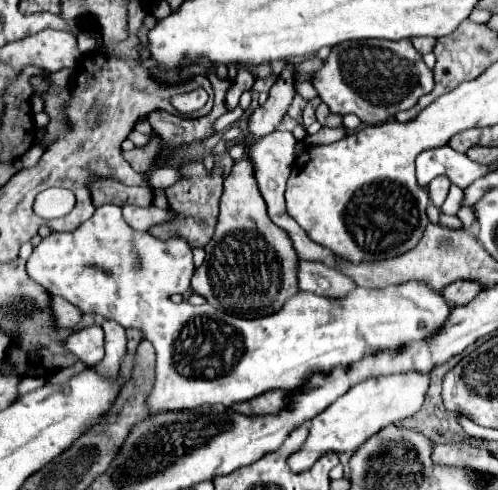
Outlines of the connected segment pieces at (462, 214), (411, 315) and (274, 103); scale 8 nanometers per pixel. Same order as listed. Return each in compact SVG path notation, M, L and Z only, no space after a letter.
M473 206L461 207L457 213L457 217L460 219L463 229L471 227L473 222L475 222L475 210L473 210Z
M113 204L99 206L95 214L73 232L49 234L33 248L33 254L27 260L27 274L47 292L69 300L81 308L83 314L101 314L123 328L139 328L153 344L157 366L155 384L147 396L149 416L167 410L195 410L203 404L223 404L225 408L231 408L233 404L253 400L269 390L301 390L315 372L329 374L337 366L349 368L363 356L385 350L397 352L415 342L429 340L445 326L447 316L451 314L451 306L441 292L431 290L427 284L405 282L379 290L355 288L341 300L317 296L313 292L299 292L291 296L279 312L247 320L229 316L207 304L173 304L169 296L185 292L193 272L193 254L185 238L171 236L169 240L159 240L149 232L133 230L123 220L121 207Z
M287 66L287 70L279 76L279 80L273 84L269 98L263 106L257 106L253 114L249 116L249 128L245 136L245 144L251 146L251 138L263 138L263 134L275 132L283 116L287 114L287 108L295 96L293 88L293 66Z

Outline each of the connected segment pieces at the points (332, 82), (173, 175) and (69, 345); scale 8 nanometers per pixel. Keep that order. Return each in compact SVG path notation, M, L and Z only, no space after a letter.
M363 40L333 46L329 58L313 76L317 96L333 114L355 114L365 124L381 124L399 110L415 106L419 96L433 90L433 72L409 40Z
M157 168L147 172L147 180L153 190L163 190L179 180L179 172L175 168Z
M97 324L69 334L63 340L63 346L65 346L67 354L73 354L79 362L83 362L87 366L93 366L93 364L101 362L103 356L105 356L103 330Z

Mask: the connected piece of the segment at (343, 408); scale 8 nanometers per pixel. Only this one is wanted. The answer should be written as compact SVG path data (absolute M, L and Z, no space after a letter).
M403 372L403 374L389 374L389 376L377 376L367 378L347 390L341 398L337 398L323 414L317 414L311 420L311 432L305 442L305 446L289 458L289 466L293 472L303 472L311 468L317 458L327 452L341 452L341 450L355 450L359 448L371 434L377 434L389 424L397 424L405 418L411 418L425 400L429 386L429 374L419 372Z

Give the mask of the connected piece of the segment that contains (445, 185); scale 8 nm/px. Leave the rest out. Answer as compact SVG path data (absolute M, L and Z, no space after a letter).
M443 176L429 182L429 190L427 190L427 192L429 192L429 200L431 200L433 206L441 208L441 204L443 204L445 198L447 198L449 186L451 186L451 182L449 182L447 178L443 178Z

